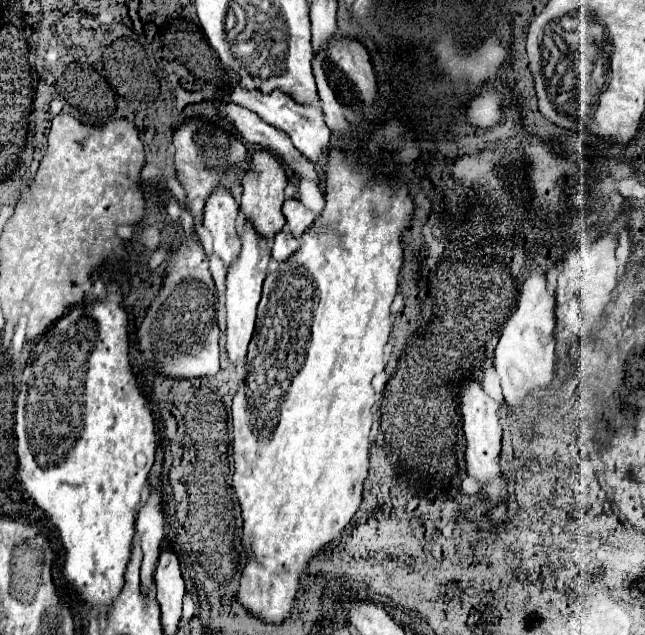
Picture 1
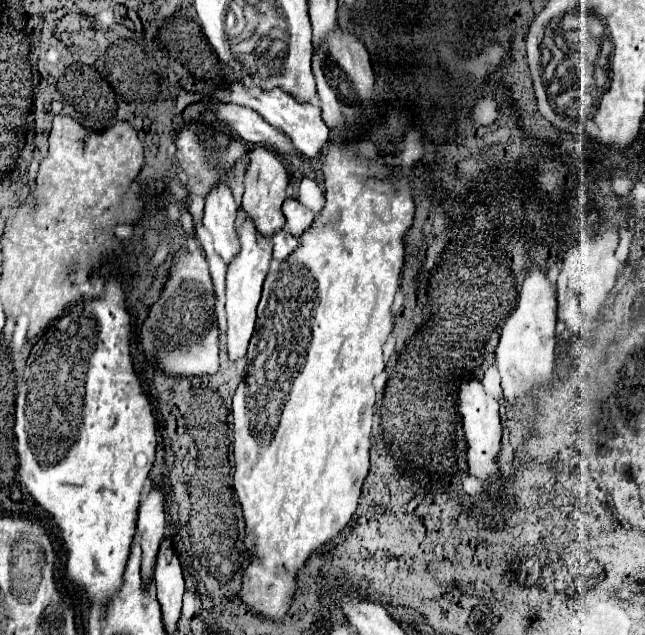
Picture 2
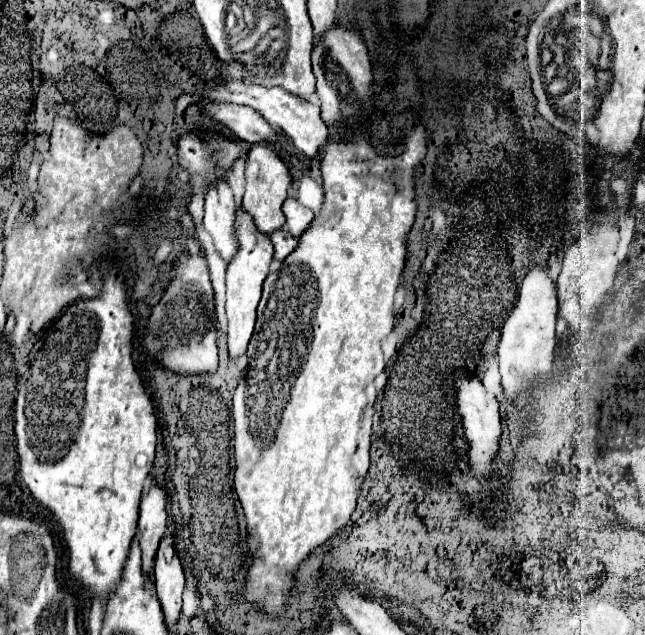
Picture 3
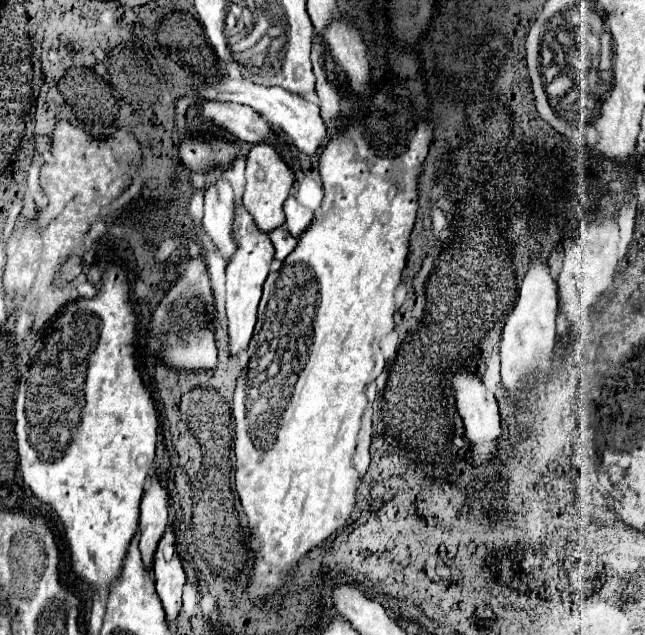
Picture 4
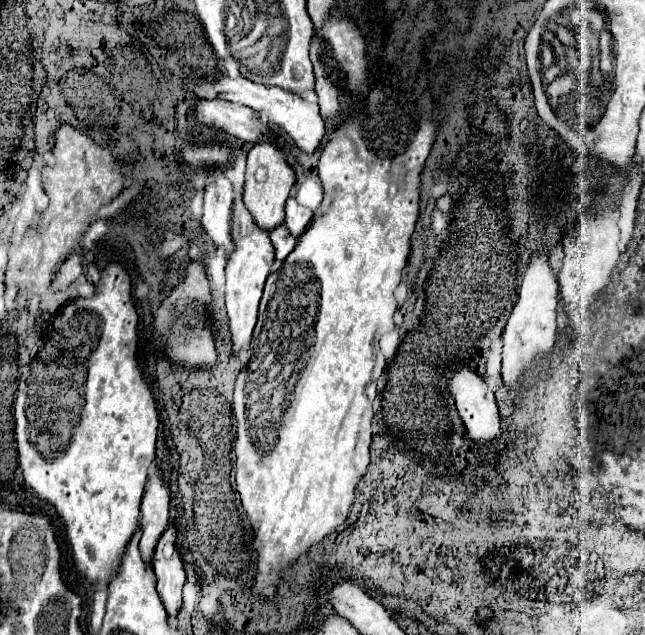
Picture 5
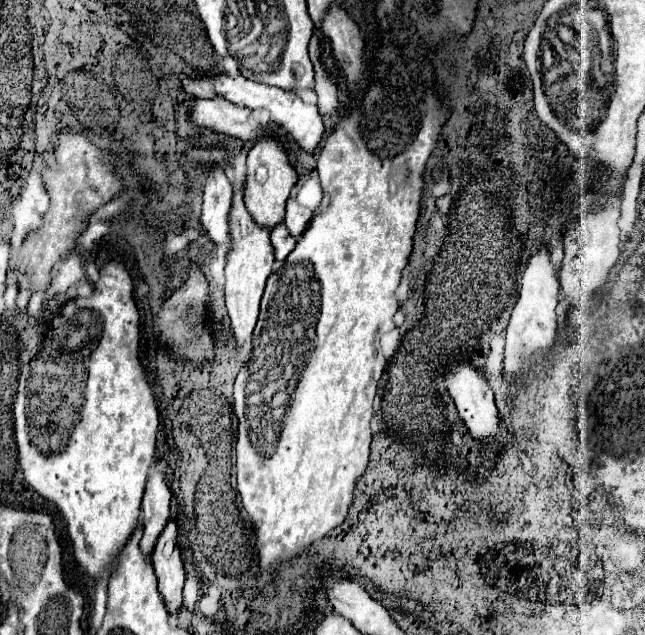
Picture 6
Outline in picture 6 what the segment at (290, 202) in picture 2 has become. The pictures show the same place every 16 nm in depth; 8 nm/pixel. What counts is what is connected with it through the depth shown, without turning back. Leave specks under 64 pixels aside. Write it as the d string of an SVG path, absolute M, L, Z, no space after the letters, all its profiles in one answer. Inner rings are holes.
M288 198L284 224L286 224L286 228L290 230L290 234L294 238L300 238L302 236L302 232L308 228L308 222L310 222L312 216L314 216L314 212L310 208L304 208L294 198Z

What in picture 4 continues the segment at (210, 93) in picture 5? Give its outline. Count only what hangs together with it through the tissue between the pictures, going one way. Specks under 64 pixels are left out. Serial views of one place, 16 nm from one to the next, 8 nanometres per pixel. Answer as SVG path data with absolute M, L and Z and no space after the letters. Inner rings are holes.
M224 76L216 84L206 84L204 82L204 84L192 86L192 88L194 88L194 92L200 98L244 104L244 106L250 106L256 112L268 116L268 124L272 124L276 128L282 128L294 140L296 148L306 152L306 154L310 154L310 156L322 146L322 142L326 138L326 128L324 128L324 122L320 118L318 104L310 104L304 98L300 98L298 94L292 94L292 92L288 92L284 88L268 88L268 86L260 86L260 84L248 82L244 78L230 78L230 76Z

